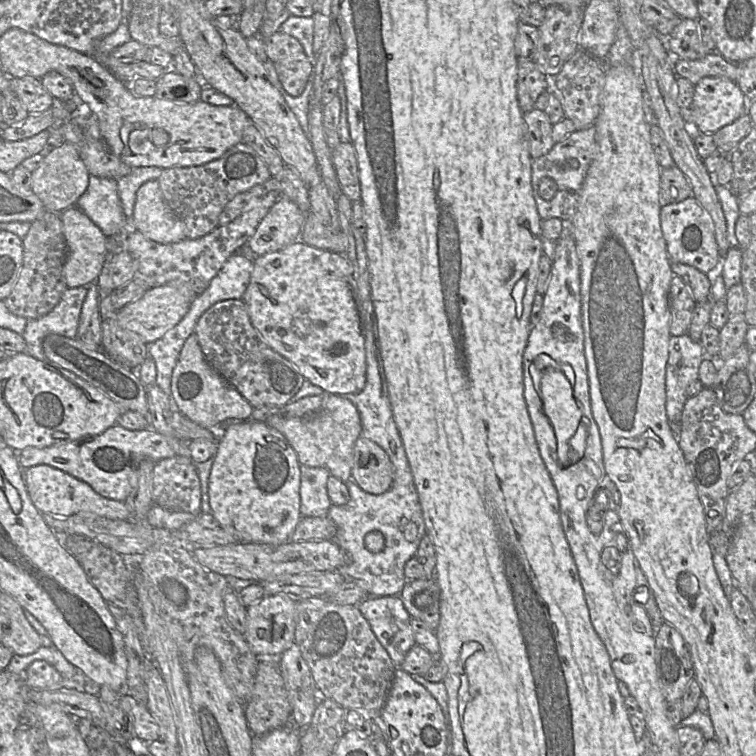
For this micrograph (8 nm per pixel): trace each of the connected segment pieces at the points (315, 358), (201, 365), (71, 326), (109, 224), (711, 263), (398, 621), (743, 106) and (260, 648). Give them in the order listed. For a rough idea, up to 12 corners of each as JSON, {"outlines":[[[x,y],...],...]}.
{"outlines":[[[298,240],[258,256],[243,301],[324,392],[366,385],[347,258]],[[195,334],[173,369],[171,396],[216,433],[253,407],[207,362]],[[87,287],[67,288],[46,315],[27,319],[27,353],[46,359],[49,334],[77,337]],[[90,175],[76,205],[106,237],[131,230],[116,180]],[[693,196],[662,206],[671,262],[719,263],[713,219]],[[400,596],[358,609],[398,668],[415,646]],[[705,77],[694,88],[694,125],[714,134],[743,114],[735,81]],[[266,594],[246,607],[242,636],[256,656],[295,644],[297,599]]]}

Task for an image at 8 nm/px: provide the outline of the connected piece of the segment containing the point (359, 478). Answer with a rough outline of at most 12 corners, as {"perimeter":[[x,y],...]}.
{"perimeter":[[364,436],[354,445],[351,479],[374,495],[393,484],[388,454]]}

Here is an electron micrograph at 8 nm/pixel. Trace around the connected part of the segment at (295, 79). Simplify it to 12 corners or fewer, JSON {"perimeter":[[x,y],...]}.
{"perimeter":[[281,30],[264,38],[286,92],[300,96],[313,73],[300,42]]}

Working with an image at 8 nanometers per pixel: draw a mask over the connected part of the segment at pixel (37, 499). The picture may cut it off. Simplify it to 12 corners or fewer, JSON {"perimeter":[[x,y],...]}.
{"perimeter":[[48,465],[24,468],[42,514],[128,520],[126,502]]}

